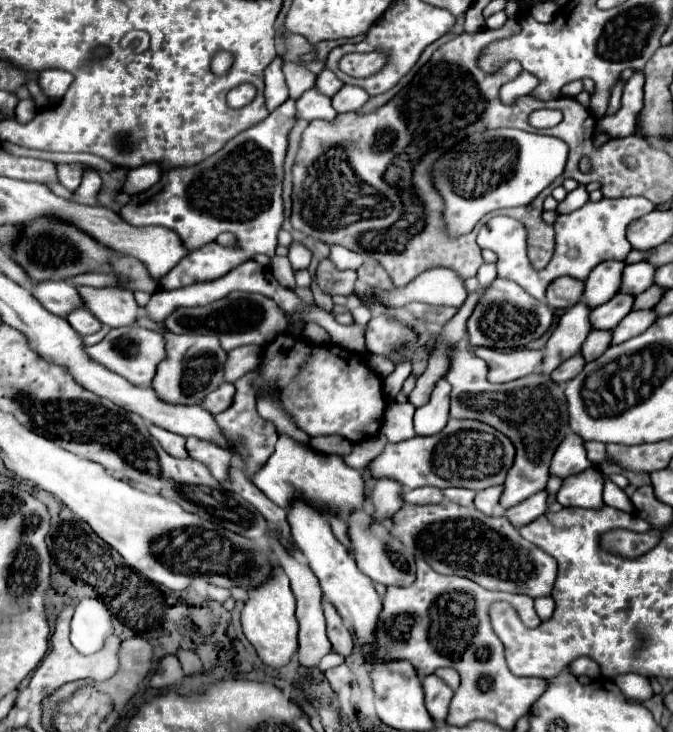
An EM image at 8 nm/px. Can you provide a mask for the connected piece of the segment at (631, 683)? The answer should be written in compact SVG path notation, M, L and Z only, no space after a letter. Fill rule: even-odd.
M624 673L620 677L614 677L614 683L622 689L622 693L628 699L634 699L634 701L644 701L654 695L650 687L650 679L636 673Z

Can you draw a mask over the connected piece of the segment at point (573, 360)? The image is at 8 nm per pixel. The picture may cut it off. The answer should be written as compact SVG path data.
M574 355L574 357L570 357L568 361L564 361L560 367L556 367L550 377L552 377L552 381L556 381L556 383L566 383L566 381L570 381L572 377L576 377L582 369L584 369L584 359L582 359L582 355Z

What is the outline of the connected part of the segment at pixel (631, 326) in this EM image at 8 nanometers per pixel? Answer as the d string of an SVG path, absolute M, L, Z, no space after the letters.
M652 309L648 311L630 311L624 321L616 329L612 329L612 345L624 343L640 333L644 333L652 323L656 321L656 313Z

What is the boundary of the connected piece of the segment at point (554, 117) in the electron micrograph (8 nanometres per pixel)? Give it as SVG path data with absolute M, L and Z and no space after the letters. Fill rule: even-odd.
M540 109L532 112L528 121L536 129L545 129L556 126L563 119L560 110Z

